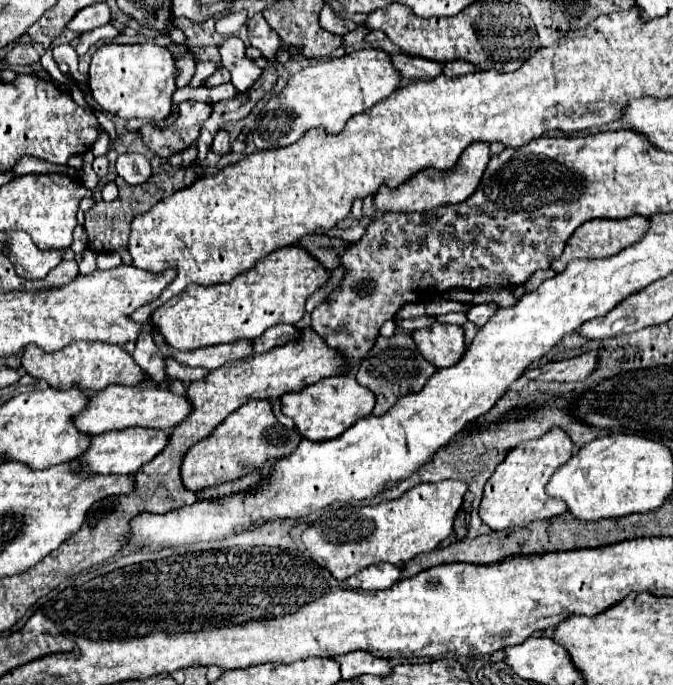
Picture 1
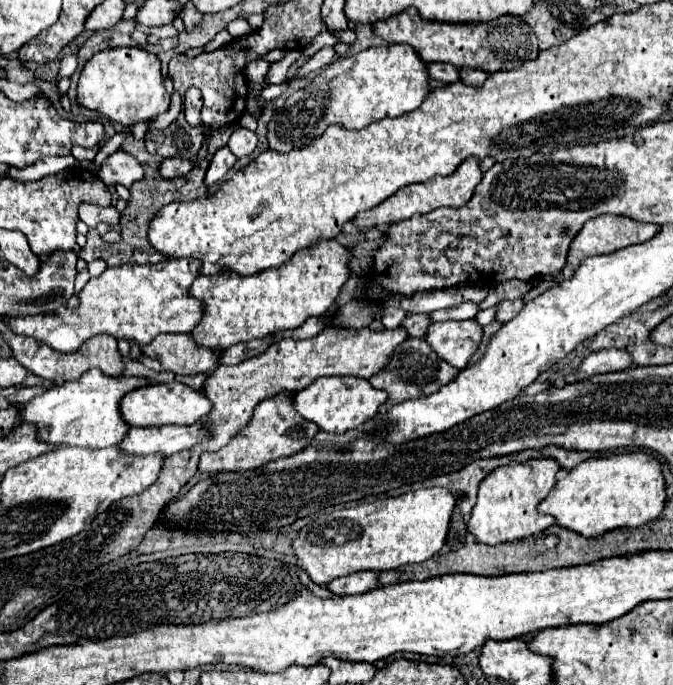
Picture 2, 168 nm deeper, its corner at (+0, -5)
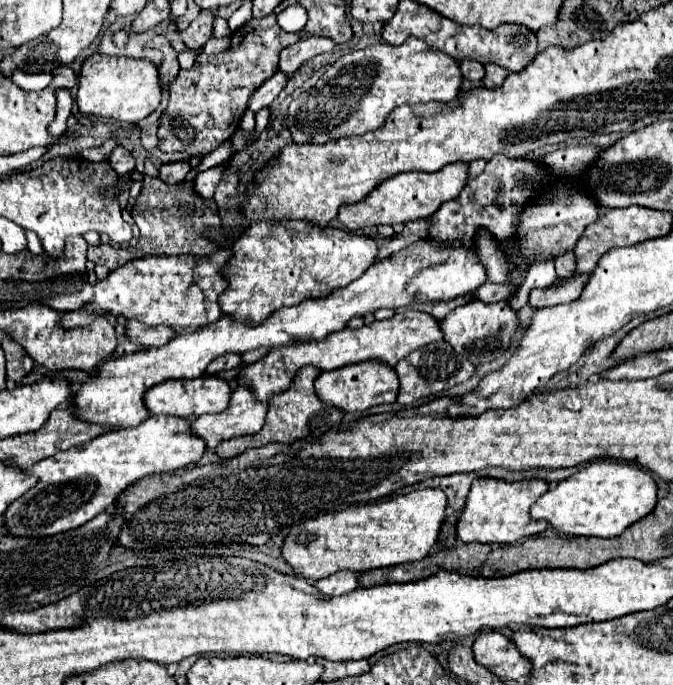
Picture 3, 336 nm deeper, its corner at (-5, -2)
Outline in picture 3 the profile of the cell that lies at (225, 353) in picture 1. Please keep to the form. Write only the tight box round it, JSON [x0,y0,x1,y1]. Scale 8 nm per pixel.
[126,319,174,347]

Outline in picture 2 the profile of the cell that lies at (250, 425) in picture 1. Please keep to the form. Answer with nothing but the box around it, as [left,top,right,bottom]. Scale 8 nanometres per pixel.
[199,398,319,474]

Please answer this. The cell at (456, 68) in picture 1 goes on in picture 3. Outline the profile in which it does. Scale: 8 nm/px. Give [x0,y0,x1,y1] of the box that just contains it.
[484,63,508,87]

